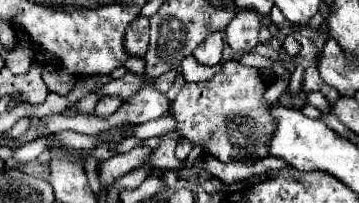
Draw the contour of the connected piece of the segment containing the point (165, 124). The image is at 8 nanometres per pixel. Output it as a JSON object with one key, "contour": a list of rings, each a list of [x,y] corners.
{"contour":[[[173,114],[161,116],[159,120],[153,120],[153,122],[147,122],[147,124],[139,124],[131,136],[147,140],[147,138],[153,138],[153,136],[163,136],[167,132],[177,132],[177,120],[173,118]]]}

